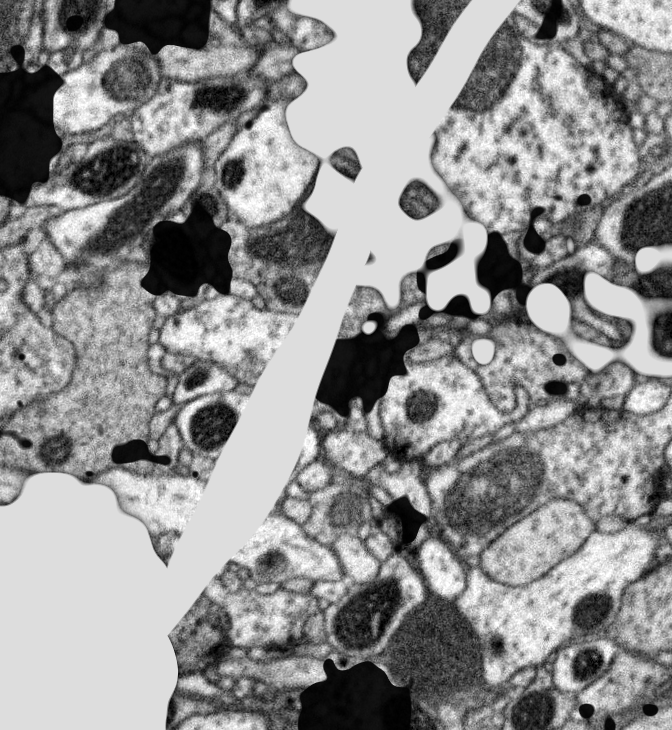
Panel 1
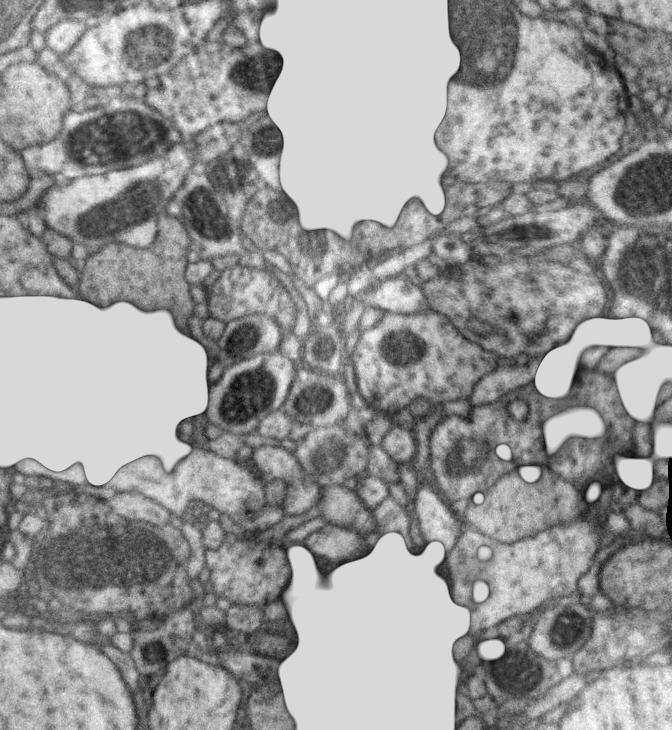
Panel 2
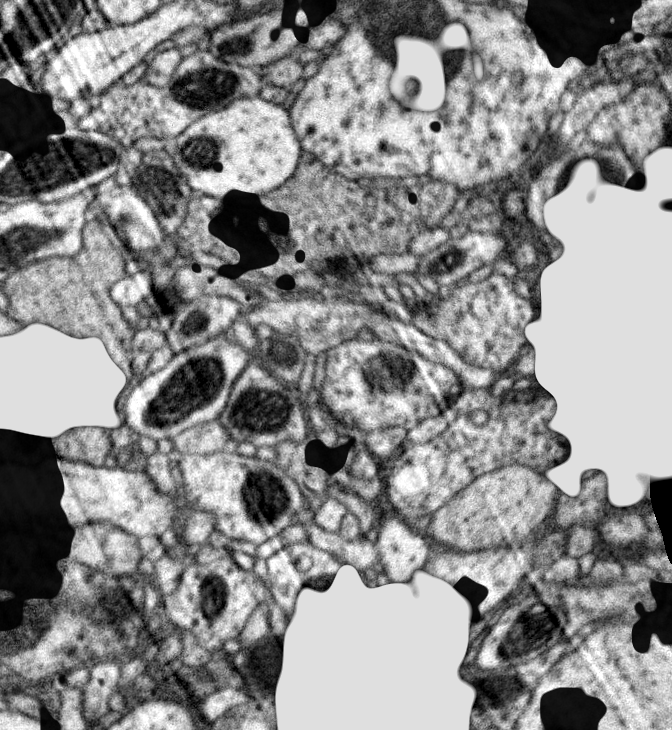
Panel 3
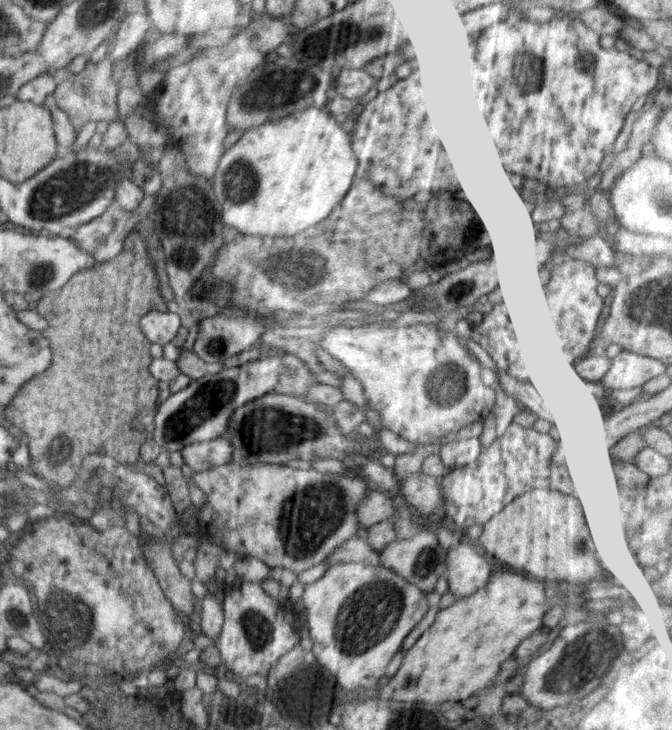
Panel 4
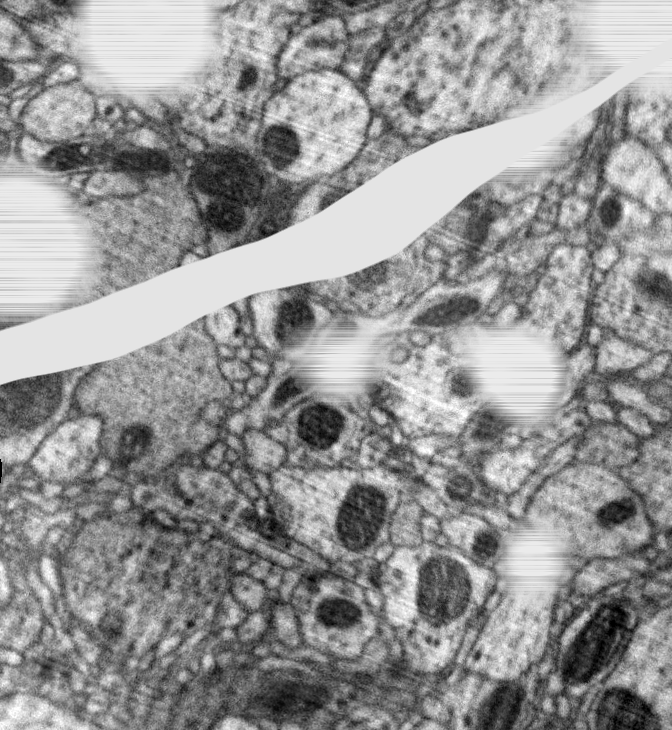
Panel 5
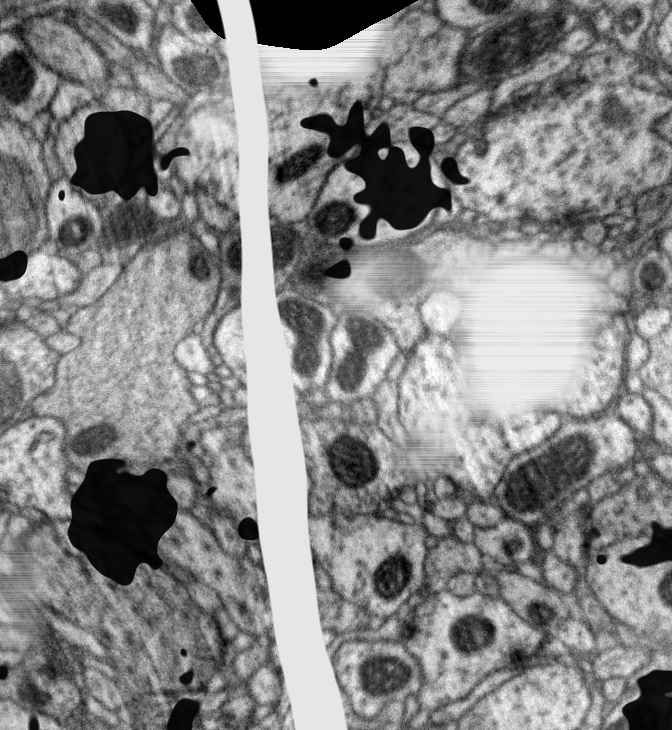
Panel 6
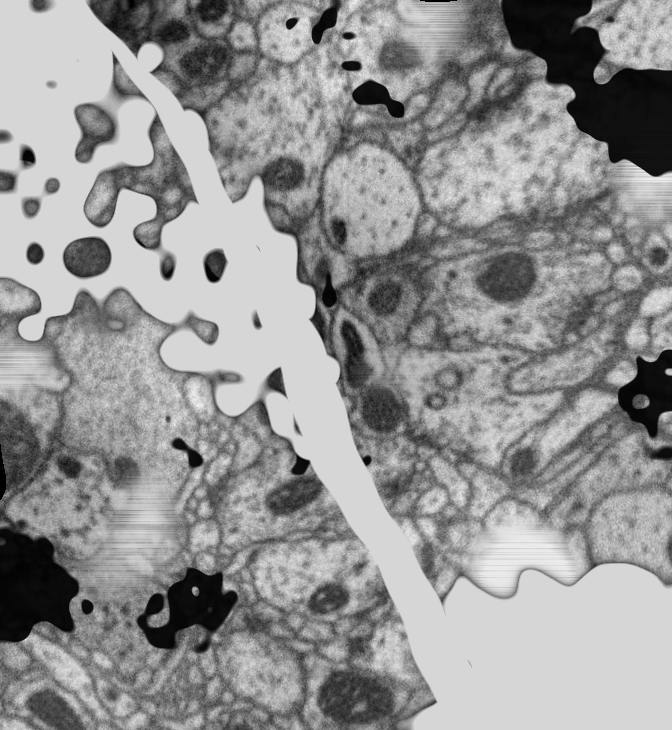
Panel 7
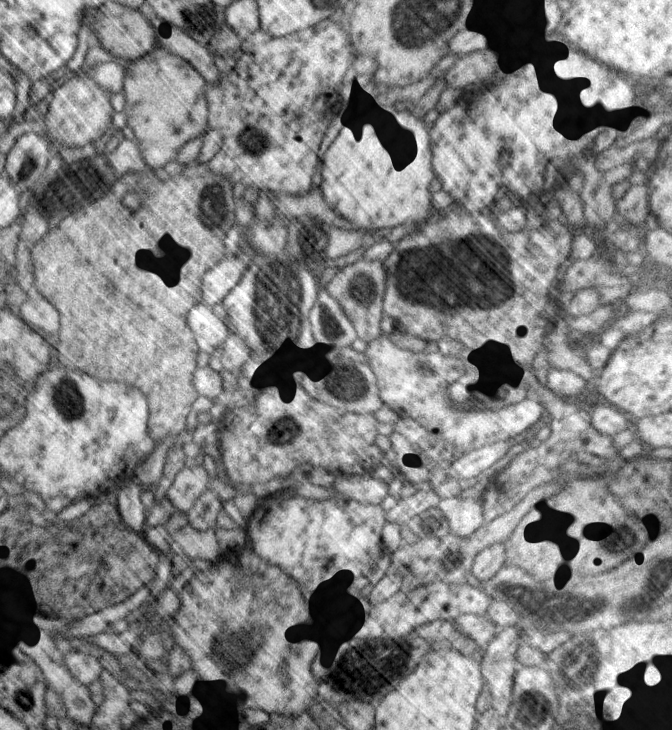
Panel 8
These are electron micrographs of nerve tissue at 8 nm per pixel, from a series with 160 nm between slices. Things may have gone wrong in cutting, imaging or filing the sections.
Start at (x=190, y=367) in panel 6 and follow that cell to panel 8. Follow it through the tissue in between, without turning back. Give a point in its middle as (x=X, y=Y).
(x=211, y=331)

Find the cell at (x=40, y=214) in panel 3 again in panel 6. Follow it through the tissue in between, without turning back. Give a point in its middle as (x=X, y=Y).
(x=39, y=277)

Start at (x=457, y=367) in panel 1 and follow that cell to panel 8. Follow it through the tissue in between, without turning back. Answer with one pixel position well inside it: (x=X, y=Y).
(x=405, y=389)

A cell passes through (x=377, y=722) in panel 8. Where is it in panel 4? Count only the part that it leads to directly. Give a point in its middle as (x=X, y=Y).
(x=457, y=656)

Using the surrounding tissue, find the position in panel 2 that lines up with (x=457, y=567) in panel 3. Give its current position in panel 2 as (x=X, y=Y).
(x=500, y=550)

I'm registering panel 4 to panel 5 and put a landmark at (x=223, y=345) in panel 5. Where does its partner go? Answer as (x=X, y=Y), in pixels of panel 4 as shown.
(x=152, y=347)

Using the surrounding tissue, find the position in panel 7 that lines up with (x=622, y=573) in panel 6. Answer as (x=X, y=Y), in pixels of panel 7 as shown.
(x=625, y=545)

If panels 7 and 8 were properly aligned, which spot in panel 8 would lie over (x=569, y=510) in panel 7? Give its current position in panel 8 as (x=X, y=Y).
(x=509, y=515)

